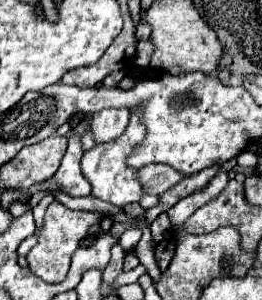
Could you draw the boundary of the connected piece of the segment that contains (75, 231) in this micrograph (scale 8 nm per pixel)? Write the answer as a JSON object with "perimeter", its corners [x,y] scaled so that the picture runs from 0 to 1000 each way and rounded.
{"perimeter":[[[202,670],[179,690],[172,743],[164,743],[164,763],[149,777],[149,803],[141,803],[141,817],[103,850],[111,897],[141,923],[179,937],[179,943],[240,937],[256,903],[263,903],[263,877],[271,877],[279,843],[294,837],[309,803],[340,783],[340,763],[363,743],[378,743],[378,717],[370,710],[355,710],[355,703],[279,703],[279,697],[256,697],[248,683],[233,683],[225,670]]]}

